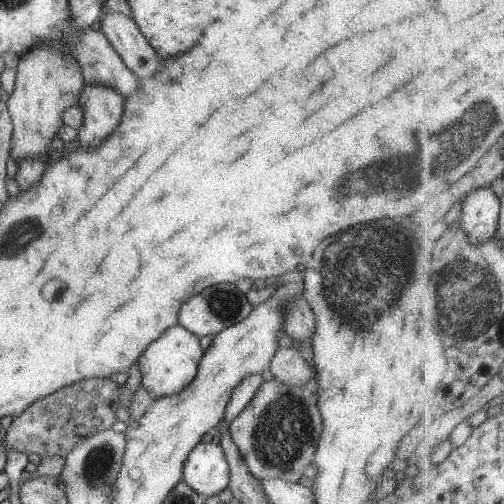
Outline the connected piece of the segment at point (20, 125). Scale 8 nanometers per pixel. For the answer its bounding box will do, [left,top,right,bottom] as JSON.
[7,42,85,164]

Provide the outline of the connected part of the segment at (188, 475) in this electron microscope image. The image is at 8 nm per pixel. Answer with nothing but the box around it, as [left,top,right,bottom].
[182,439,230,498]

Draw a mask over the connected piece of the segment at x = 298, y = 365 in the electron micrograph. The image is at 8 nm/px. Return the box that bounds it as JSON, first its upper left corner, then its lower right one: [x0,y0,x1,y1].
[269,346,314,387]

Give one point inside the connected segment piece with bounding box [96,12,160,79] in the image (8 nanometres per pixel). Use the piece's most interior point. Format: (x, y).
(127, 39)

